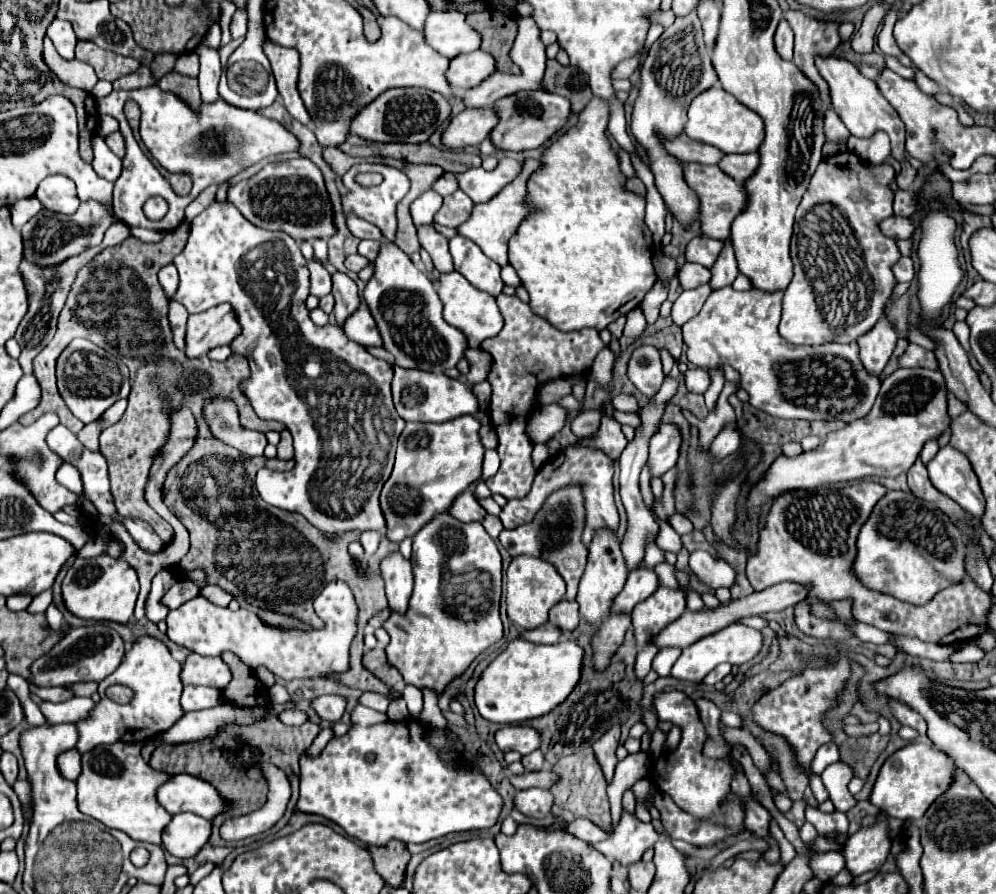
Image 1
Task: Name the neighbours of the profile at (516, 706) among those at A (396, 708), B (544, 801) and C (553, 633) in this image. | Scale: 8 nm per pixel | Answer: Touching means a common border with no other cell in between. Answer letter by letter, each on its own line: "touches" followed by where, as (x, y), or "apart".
A: apart
B: apart
C: touches (539, 643)

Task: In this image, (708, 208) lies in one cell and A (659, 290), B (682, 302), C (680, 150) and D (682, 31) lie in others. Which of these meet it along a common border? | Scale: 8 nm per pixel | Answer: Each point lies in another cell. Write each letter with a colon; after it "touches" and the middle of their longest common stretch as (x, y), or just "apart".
A: apart
B: apart
C: touches (700, 163)
D: touches (693, 190)

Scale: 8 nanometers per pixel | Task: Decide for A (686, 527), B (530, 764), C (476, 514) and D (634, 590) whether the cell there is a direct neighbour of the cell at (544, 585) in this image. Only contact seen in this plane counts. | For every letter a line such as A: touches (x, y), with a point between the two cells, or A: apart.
A: apart
B: apart
C: apart
D: apart

